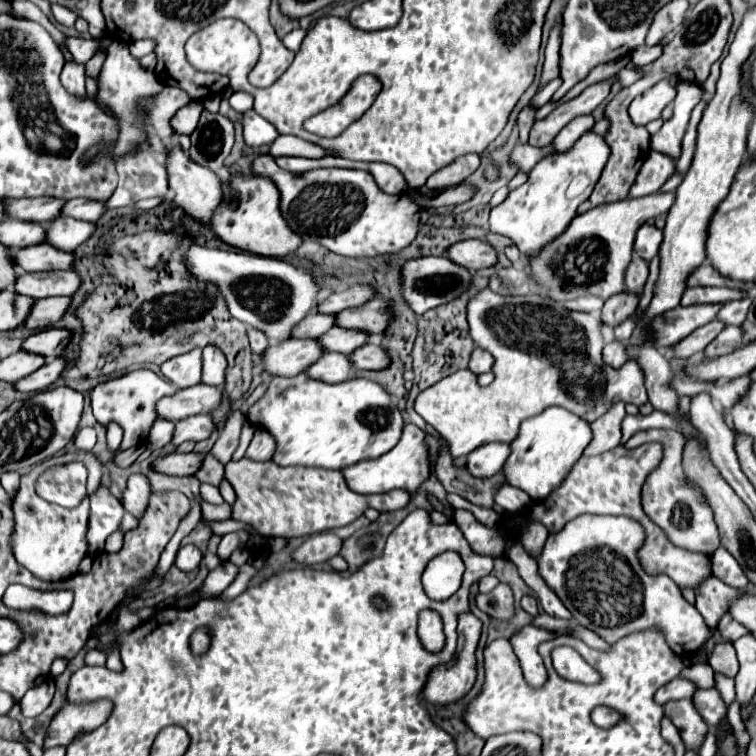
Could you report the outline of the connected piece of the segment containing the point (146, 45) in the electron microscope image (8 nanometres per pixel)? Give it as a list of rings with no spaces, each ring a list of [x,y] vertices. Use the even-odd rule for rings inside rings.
[[[137,40],[137,42],[131,42],[131,54],[139,60],[147,54],[153,52],[153,40]]]

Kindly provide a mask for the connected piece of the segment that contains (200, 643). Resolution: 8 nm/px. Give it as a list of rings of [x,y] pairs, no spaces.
[[[199,628],[199,630],[191,636],[191,650],[193,650],[195,654],[203,654],[203,652],[207,652],[209,642],[211,642],[209,630],[207,630],[207,628]]]

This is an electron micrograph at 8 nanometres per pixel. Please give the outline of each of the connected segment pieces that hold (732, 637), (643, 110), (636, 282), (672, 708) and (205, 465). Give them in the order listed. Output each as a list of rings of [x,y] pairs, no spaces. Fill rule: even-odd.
[[[721,616],[719,624],[717,624],[717,630],[719,630],[719,634],[721,634],[725,640],[729,640],[729,642],[735,642],[739,636],[747,634],[745,628],[741,628],[741,624],[737,624],[731,616]]]
[[[659,80],[655,86],[645,90],[641,96],[637,96],[629,106],[629,116],[635,124],[645,126],[647,122],[661,116],[661,110],[673,102],[675,98],[675,86],[669,84],[669,80]]]
[[[637,254],[633,256],[627,272],[625,272],[625,290],[631,294],[643,294],[645,282],[649,276],[649,266],[645,260],[641,260]]]
[[[669,700],[665,702],[665,716],[677,726],[687,748],[699,750],[705,732],[709,730],[699,716],[693,700]]]
[[[207,452],[205,458],[203,458],[203,462],[201,462],[201,466],[199,466],[199,470],[195,472],[195,476],[201,482],[209,482],[213,486],[219,486],[221,480],[223,480],[223,476],[225,476],[225,470],[223,470],[223,464],[211,452]]]

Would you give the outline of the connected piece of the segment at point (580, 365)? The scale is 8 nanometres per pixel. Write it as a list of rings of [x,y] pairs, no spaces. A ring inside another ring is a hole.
[[[483,288],[467,304],[467,324],[475,346],[495,358],[491,368],[495,380],[489,386],[479,386],[473,372],[459,370],[423,390],[415,400],[415,412],[447,440],[453,458],[467,456],[491,442],[511,444],[519,434],[519,424],[547,406],[563,406],[593,422],[615,402],[635,406],[647,402],[637,362],[625,362],[617,370],[601,364],[605,340],[595,314],[569,312],[559,302],[537,294],[501,296]]]

